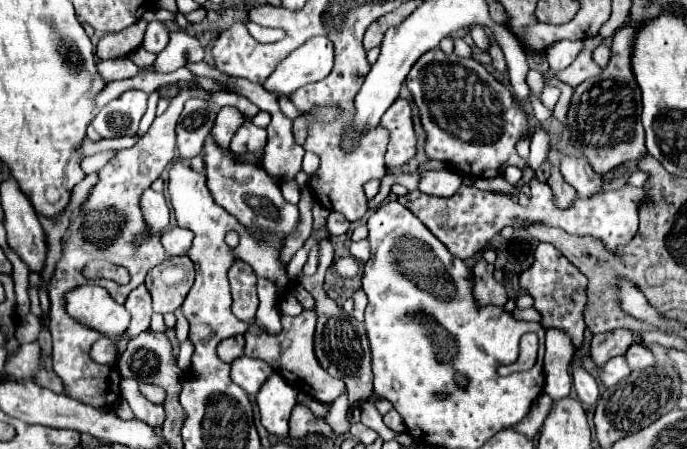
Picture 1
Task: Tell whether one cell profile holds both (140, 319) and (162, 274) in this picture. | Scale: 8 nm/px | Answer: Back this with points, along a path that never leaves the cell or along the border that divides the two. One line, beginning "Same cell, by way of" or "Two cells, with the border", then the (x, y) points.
Two cells, with the border (144, 284), (144, 286), (147, 286), (147, 289), (151, 294), (152, 310), (154, 312)

